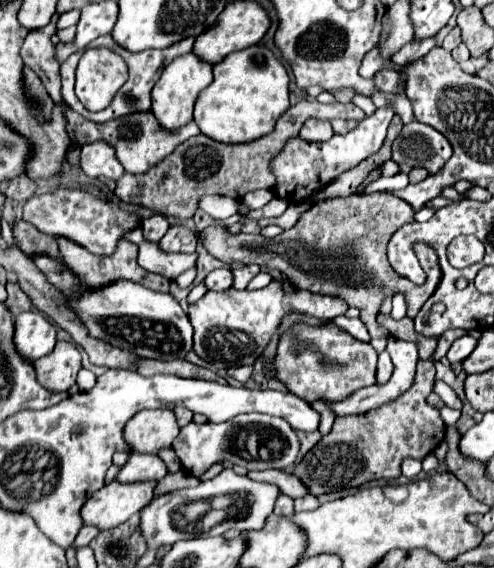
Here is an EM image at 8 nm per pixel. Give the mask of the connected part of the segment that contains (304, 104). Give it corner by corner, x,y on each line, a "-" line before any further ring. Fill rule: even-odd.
303,98
277,120
275,130
263,136
263,140
255,140
255,144
243,144
243,146
239,144
231,148
231,144
215,144
215,140
207,140
207,136
199,134
195,138
185,140
171,156
161,160
159,166
151,168
149,172
141,176
125,174
117,186
119,192
115,188
115,196
119,194
119,200
145,206
157,214
163,214
165,218
175,216
179,220
191,220
195,212
199,210
199,200
207,194
243,198
251,190
271,188
271,184
275,184
275,178
271,176
271,172
267,172
267,160
271,160
271,156
275,156
275,152
283,148
287,138
299,134
299,128
309,116
323,118
323,120
325,118
327,120
333,120
333,118
361,120
365,118
365,112
351,102
349,104
341,104
341,102
321,104
317,100
-
227,190
243,190
243,192
227,192

